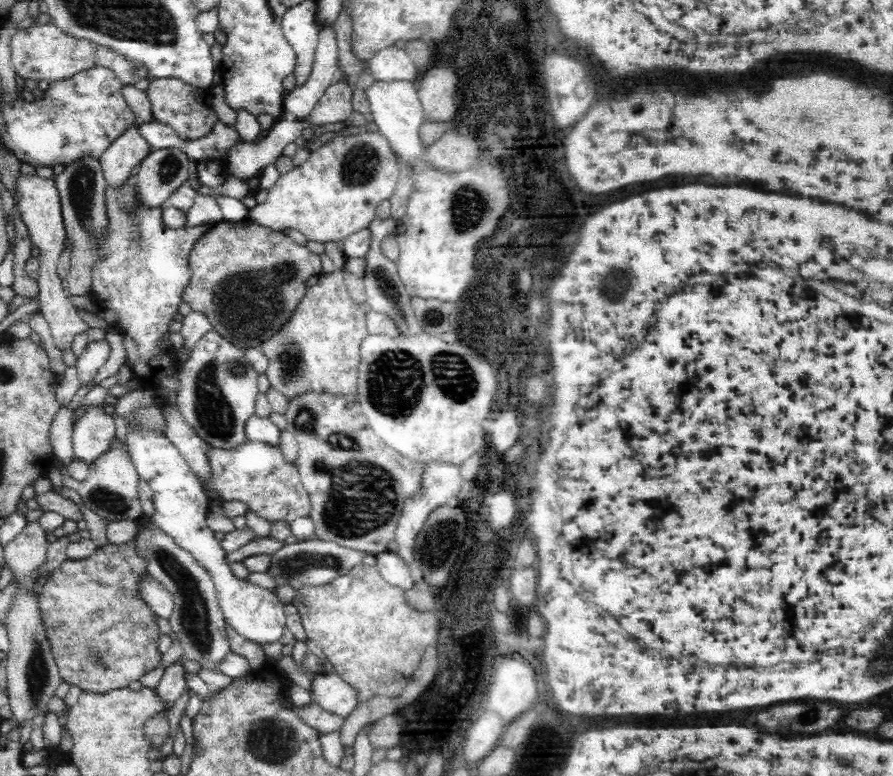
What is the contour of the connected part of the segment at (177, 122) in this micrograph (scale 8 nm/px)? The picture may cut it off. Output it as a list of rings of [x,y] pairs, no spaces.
[[[178,78],[154,79],[145,91],[151,103],[152,116],[158,122],[167,124],[184,141],[197,140],[210,134],[218,121],[210,92],[200,91]]]

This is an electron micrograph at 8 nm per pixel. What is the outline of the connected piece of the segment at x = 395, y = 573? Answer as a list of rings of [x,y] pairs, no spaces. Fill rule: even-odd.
[[[386,550],[375,556],[375,568],[388,585],[400,588],[405,592],[412,589],[415,583],[411,576],[411,568],[398,557],[398,552]]]

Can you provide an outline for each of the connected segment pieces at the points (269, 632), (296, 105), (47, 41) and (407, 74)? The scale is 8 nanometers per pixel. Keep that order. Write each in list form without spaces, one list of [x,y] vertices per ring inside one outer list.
[[[128,430],[126,434],[127,452],[136,467],[139,478],[146,481],[153,490],[155,508],[151,520],[155,522],[178,547],[190,552],[194,560],[206,569],[224,614],[226,625],[240,636],[259,646],[278,642],[284,635],[286,619],[284,605],[274,591],[251,584],[248,579],[238,579],[226,561],[226,552],[221,542],[214,537],[214,531],[206,523],[210,500],[198,477],[189,469],[178,449],[164,433],[138,433]]]
[[[332,24],[319,28],[310,77],[303,86],[289,92],[283,90],[284,112],[292,113],[293,118],[298,120],[303,120],[312,112],[324,92],[337,80],[338,45],[335,30]]]
[[[50,20],[46,24],[33,24],[30,28],[19,29],[10,39],[11,62],[14,74],[26,80],[46,80],[49,84],[66,81],[76,74],[97,66],[96,44],[92,41],[78,40],[74,35],[66,34]]]
[[[394,45],[379,50],[369,62],[370,73],[376,81],[414,81],[420,76],[405,49]]]

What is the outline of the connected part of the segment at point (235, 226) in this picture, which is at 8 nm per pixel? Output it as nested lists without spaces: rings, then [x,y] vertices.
[[[248,219],[234,222],[218,222],[190,250],[190,282],[182,292],[182,301],[191,306],[192,311],[208,317],[213,329],[240,349],[260,348],[266,339],[276,334],[294,312],[299,299],[307,291],[306,281],[310,276],[321,275],[322,261],[301,244],[296,244],[282,231],[258,226]]]

